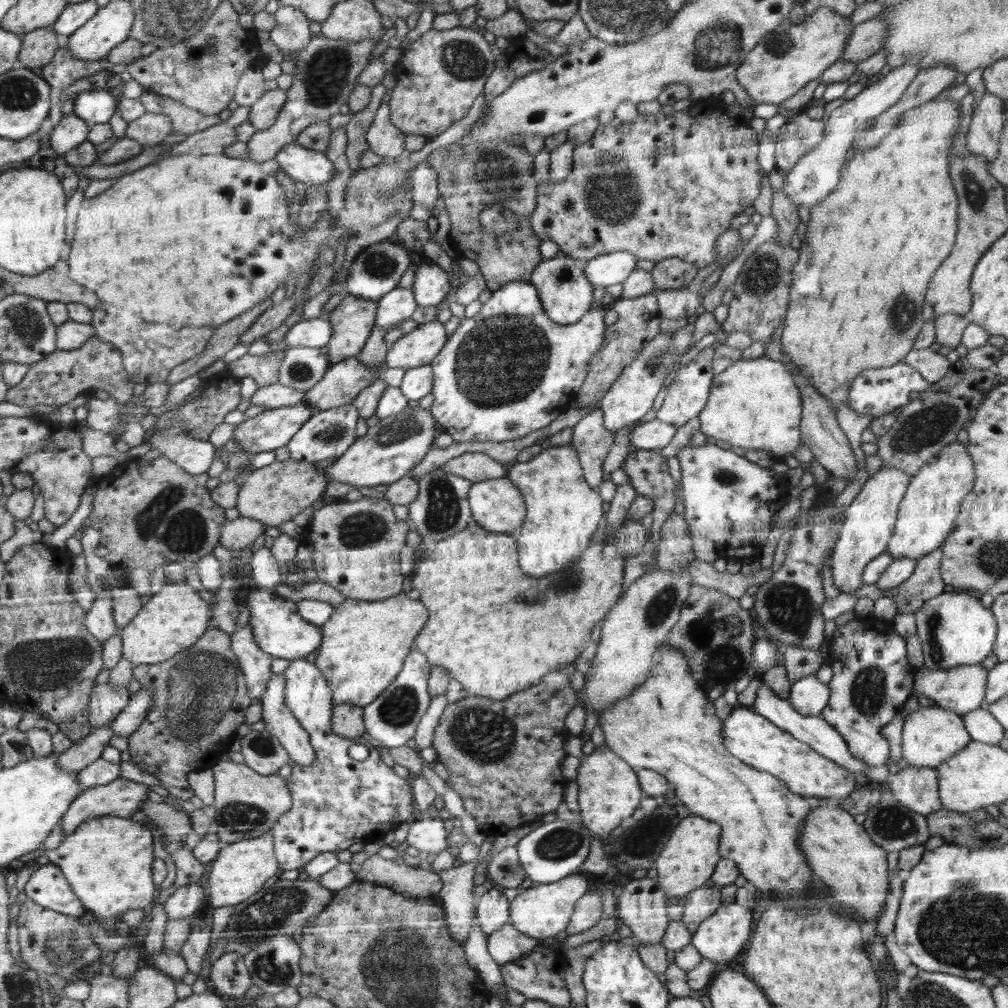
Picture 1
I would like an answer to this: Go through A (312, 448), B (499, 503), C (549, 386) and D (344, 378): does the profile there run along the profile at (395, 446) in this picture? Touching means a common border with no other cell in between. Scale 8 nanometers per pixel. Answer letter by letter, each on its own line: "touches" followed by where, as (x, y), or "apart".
A: touches (347, 448)
B: apart
C: touches (435, 419)
D: apart

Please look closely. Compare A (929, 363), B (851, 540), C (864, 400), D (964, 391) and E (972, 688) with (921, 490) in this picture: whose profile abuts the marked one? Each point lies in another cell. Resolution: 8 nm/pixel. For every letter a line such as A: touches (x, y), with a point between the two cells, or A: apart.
A: apart
B: touches (896, 514)
C: apart
D: touches (934, 457)
E: apart

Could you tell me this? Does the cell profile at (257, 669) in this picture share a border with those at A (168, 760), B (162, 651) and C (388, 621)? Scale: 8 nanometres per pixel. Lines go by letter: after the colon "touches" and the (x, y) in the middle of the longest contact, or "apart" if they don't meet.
A: touches (242, 669)
B: apart
C: apart

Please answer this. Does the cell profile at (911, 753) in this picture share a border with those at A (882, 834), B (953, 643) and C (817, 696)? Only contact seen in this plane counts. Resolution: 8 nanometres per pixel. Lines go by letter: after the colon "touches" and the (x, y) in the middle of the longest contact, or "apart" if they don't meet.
A: apart
B: apart
C: apart

